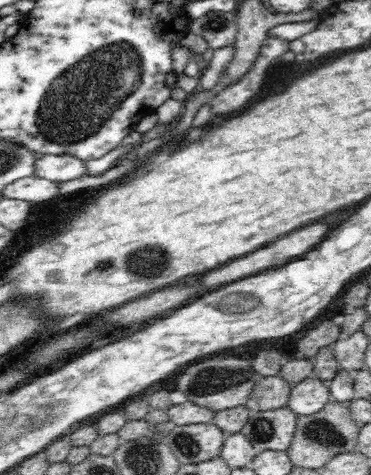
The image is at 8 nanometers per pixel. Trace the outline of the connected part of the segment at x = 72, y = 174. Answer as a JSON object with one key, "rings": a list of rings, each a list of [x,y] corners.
{"rings":[[[42,155],[34,160],[32,175],[54,183],[80,178],[84,174],[84,161],[68,155]]]}

